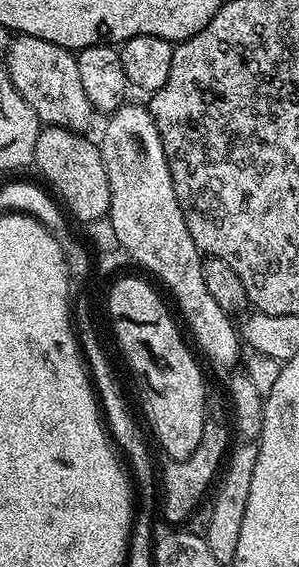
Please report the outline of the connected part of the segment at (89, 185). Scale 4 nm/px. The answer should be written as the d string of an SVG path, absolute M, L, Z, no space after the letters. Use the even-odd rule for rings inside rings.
M43 126L36 137L33 161L49 190L61 200L65 210L83 225L107 218L110 214L110 182L104 169L102 149L95 140L93 143L86 138L90 137L63 127Z

